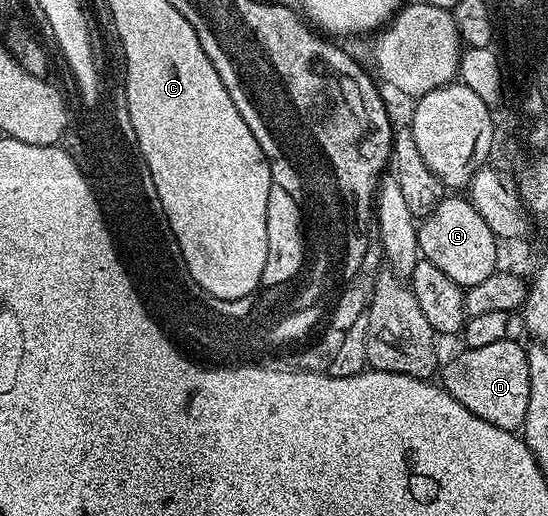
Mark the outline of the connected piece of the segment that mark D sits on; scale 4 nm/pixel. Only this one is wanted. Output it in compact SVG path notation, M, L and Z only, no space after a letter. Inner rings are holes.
M510 337L492 345L465 347L439 371L439 383L445 392L463 409L471 409L475 417L499 425L499 429L516 432L524 428L527 417L527 397L531 397L531 377L527 373L526 348Z

